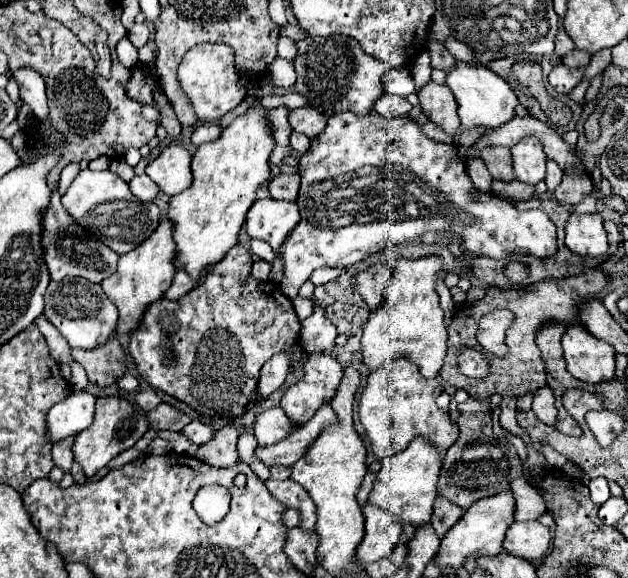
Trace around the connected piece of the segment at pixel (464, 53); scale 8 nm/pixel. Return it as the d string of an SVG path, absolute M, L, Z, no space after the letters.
M448 38L445 41L445 48L458 60L463 60L467 62L475 62L475 55L473 51L466 44L456 44L463 43L453 40L453 38Z

